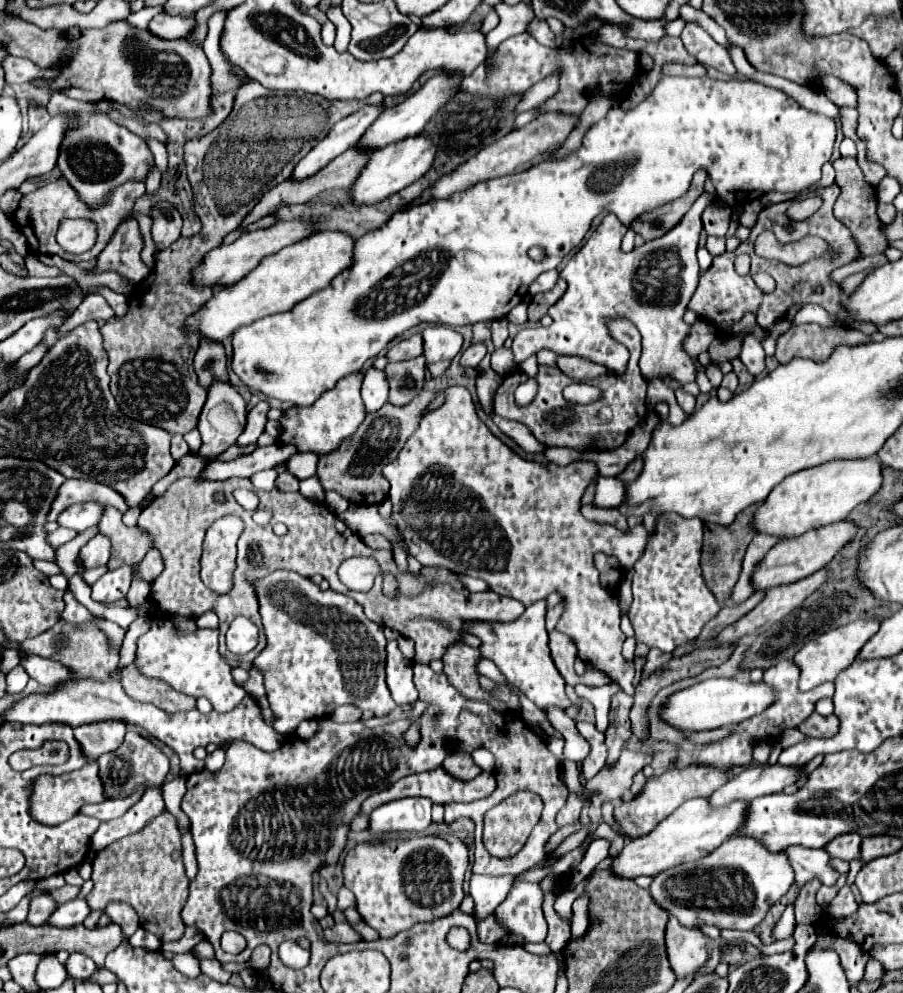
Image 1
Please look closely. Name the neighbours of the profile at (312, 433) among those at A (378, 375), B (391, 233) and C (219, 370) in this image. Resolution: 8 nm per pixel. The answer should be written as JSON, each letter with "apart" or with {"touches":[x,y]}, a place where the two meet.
{"A":{"touches":[360,393]},"B":{"touches":[327,391]},"C":"apart"}

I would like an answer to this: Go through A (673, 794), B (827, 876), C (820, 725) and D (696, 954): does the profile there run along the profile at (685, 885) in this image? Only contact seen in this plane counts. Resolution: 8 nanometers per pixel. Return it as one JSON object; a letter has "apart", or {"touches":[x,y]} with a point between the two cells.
{"A":"apart","B":{"touches":[791,865]},"C":"apart","D":{"touches":[681,923]}}

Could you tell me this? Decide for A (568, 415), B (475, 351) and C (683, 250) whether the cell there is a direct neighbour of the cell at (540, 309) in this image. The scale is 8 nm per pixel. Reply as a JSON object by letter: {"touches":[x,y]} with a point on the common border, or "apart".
{"A":"apart","B":"apart","C":{"touches":[562,294]}}

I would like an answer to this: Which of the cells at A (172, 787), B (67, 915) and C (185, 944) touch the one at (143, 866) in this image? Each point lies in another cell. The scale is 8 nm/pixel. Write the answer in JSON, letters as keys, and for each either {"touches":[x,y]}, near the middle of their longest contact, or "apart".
{"A":{"touches":[175,820]},"B":{"touches":[88,904]},"C":{"touches":[177,939]}}

